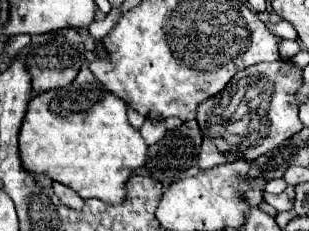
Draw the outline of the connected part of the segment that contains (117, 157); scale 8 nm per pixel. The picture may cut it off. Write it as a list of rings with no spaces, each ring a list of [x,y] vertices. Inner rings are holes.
[[[93,52],[85,53],[81,72],[67,88],[41,92],[29,100],[27,114],[19,130],[19,154],[21,154],[21,164],[27,172],[47,174],[53,182],[61,182],[73,188],[83,200],[99,198],[109,204],[119,204],[125,198],[125,182],[129,180],[131,172],[145,164],[147,144],[141,138],[139,130],[135,130],[129,124],[125,102],[119,100],[109,90],[105,90],[105,86],[91,74],[89,62],[94,58]]]

